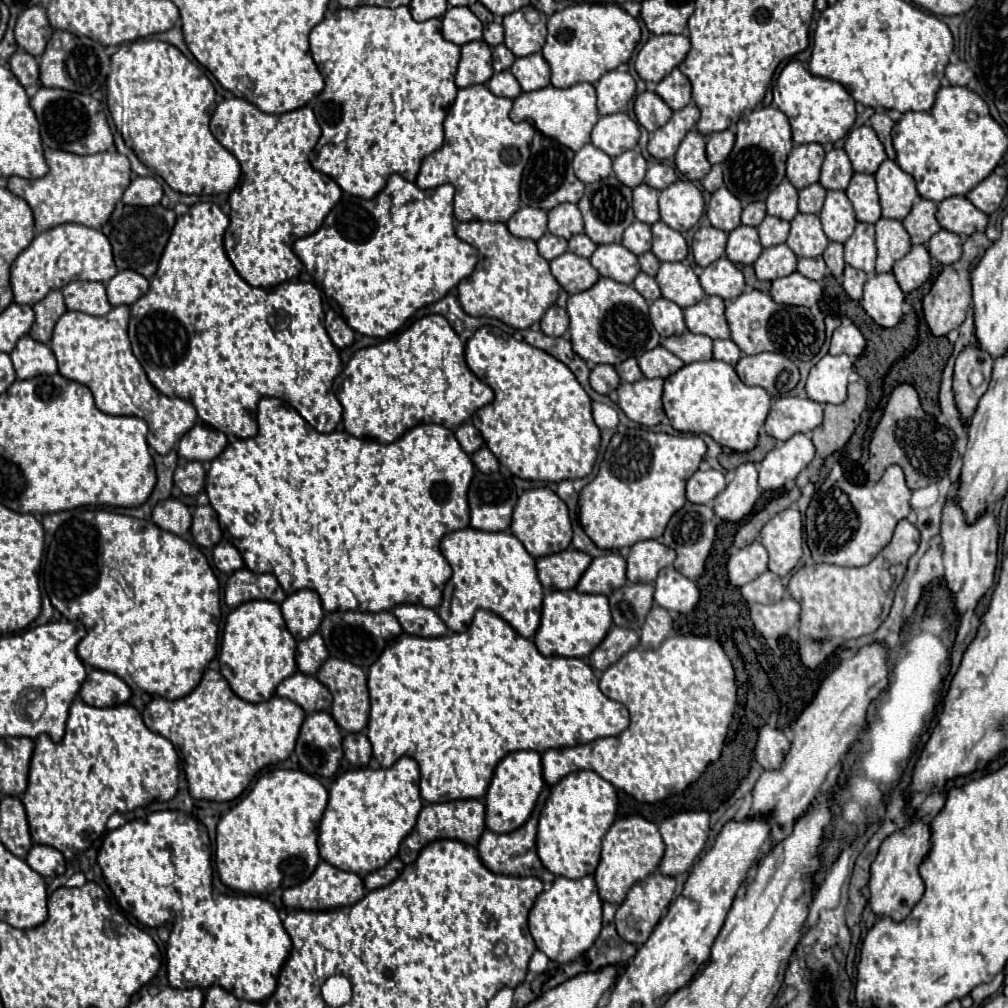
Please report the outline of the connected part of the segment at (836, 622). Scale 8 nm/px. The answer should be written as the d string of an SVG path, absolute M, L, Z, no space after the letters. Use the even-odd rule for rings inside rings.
M908 520L896 524L894 536L888 546L866 566L842 568L836 564L802 566L788 582L788 594L802 606L798 652L802 664L816 668L828 654L840 648L850 638L860 638L874 632L888 616L896 586L904 578L908 558L918 550L920 532Z

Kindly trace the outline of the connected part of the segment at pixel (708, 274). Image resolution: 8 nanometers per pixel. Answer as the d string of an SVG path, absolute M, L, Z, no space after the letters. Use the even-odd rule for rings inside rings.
M726 256L704 268L700 284L706 294L720 296L724 300L734 300L744 292L744 276Z

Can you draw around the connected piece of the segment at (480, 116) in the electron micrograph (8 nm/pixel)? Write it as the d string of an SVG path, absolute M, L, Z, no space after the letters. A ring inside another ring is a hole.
M484 84L460 88L444 120L446 140L442 148L422 162L416 184L420 188L444 182L456 186L454 216L460 222L508 222L520 206L520 180L530 158L534 126L530 122L512 122L508 116L510 108L510 98L494 96Z

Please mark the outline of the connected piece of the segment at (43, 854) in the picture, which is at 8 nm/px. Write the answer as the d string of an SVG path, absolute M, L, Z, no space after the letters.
M34 844L26 856L26 862L40 876L54 878L54 876L62 876L66 870L64 856L52 846L44 846L44 844Z

